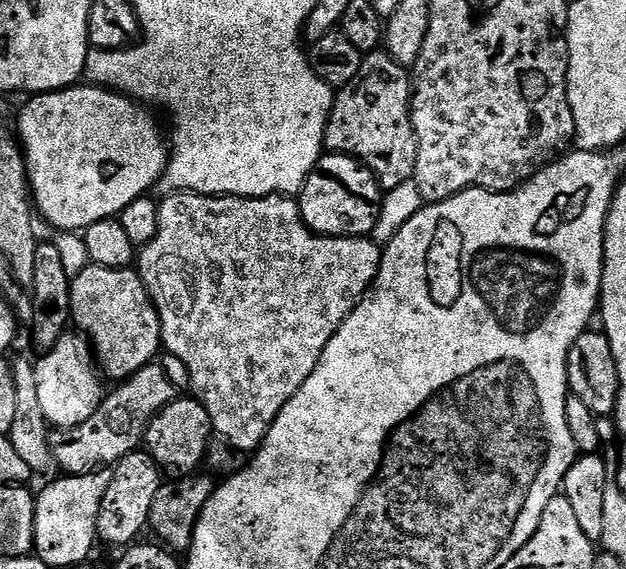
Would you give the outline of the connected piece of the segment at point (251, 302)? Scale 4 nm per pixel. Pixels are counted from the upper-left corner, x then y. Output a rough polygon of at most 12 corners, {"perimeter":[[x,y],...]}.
{"perimeter":[[288,196],[160,201],[139,275],[256,453],[377,278]]}

